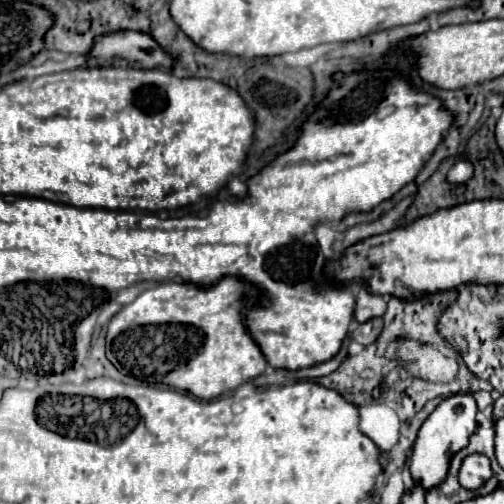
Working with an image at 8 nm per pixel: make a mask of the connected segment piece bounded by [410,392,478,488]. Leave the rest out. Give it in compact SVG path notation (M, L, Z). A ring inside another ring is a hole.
M460 392L456 396L452 394L450 398L442 400L436 406L436 410L426 418L426 422L418 432L418 440L412 448L412 458L410 458L410 472L412 476L420 476L420 480L424 480L424 488L438 486L446 478L452 456L464 446L468 446L468 438L478 426L476 412L478 406L476 400L470 396L470 392Z

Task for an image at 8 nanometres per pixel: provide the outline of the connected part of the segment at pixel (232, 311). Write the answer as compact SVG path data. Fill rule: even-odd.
M230 276L228 280L220 280L216 288L208 288L208 292L180 282L148 288L110 320L106 332L106 356L122 374L140 378L146 384L166 384L186 390L200 400L214 400L222 394L228 394L242 382L260 376L266 368L260 348L256 348L256 342L244 330L240 296L244 296L244 284Z

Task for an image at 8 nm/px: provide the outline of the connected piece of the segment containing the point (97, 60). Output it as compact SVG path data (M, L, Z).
M116 32L98 36L88 66L108 66L112 58L124 58L134 68L170 68L172 58L142 32Z

